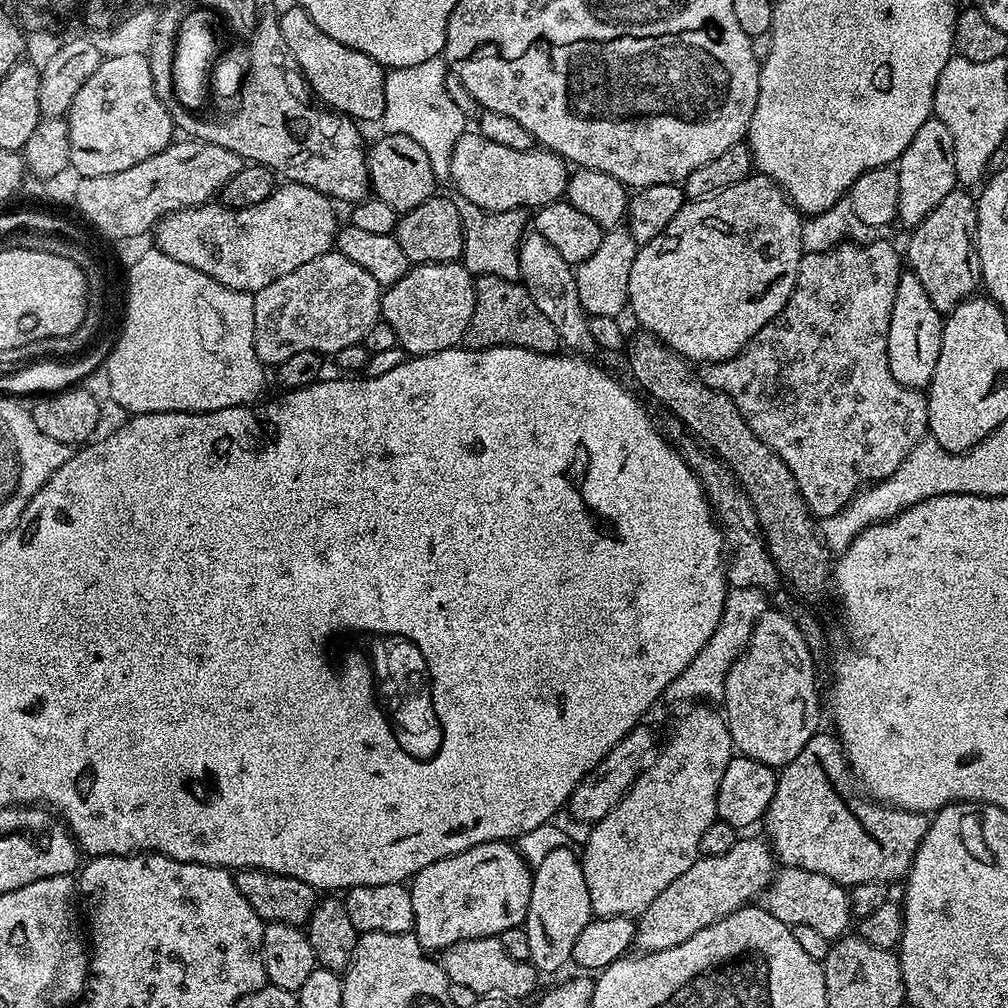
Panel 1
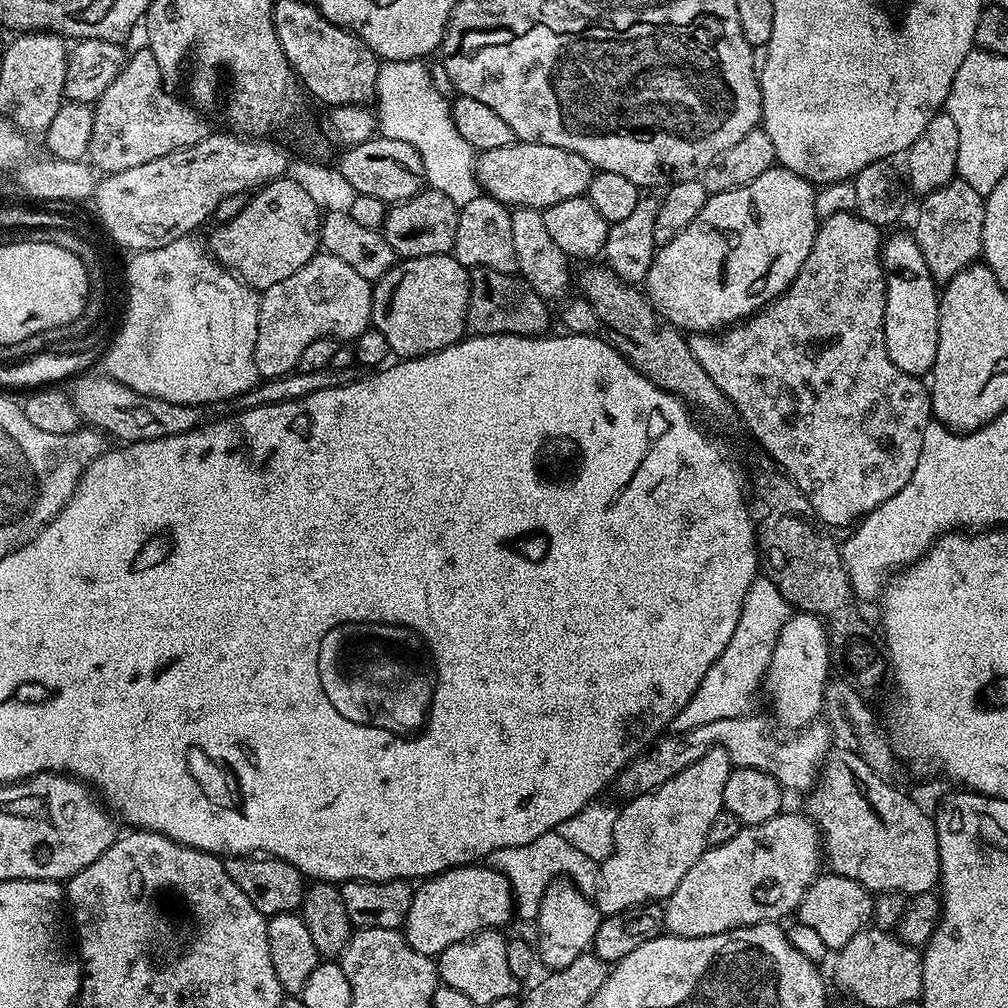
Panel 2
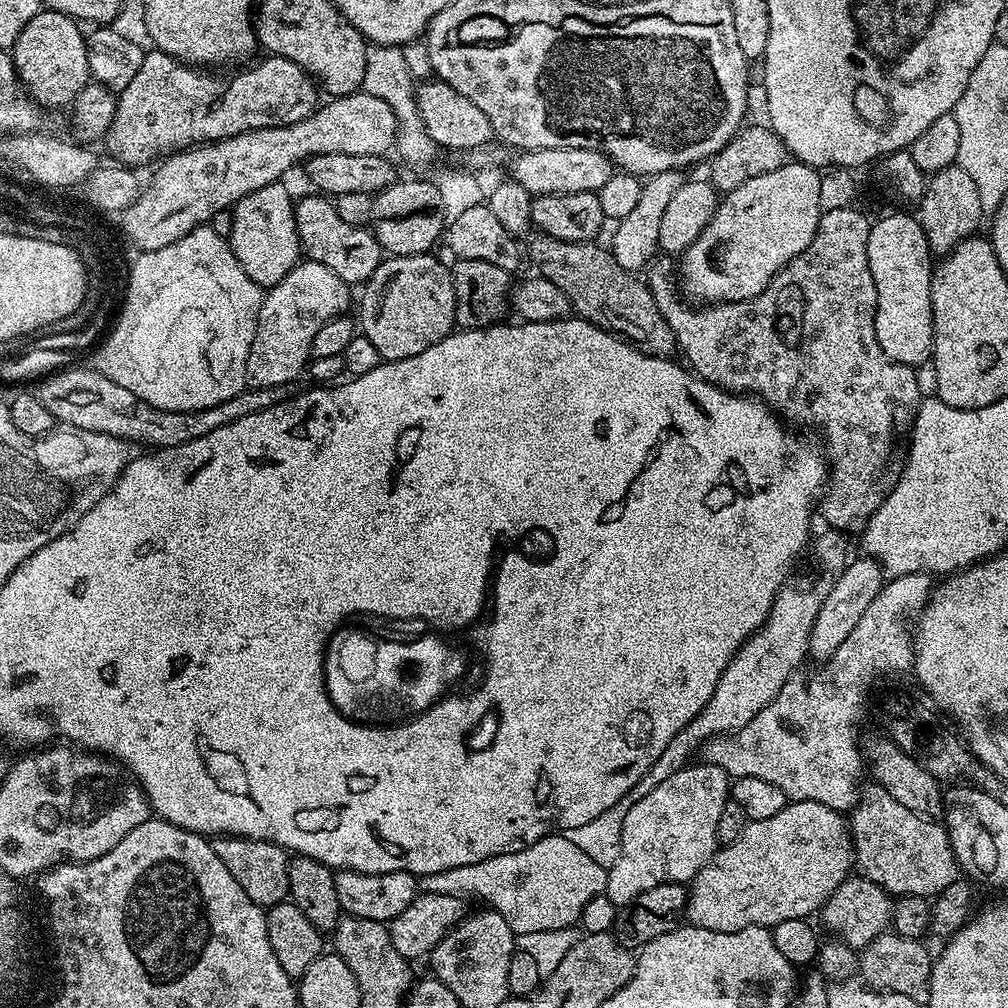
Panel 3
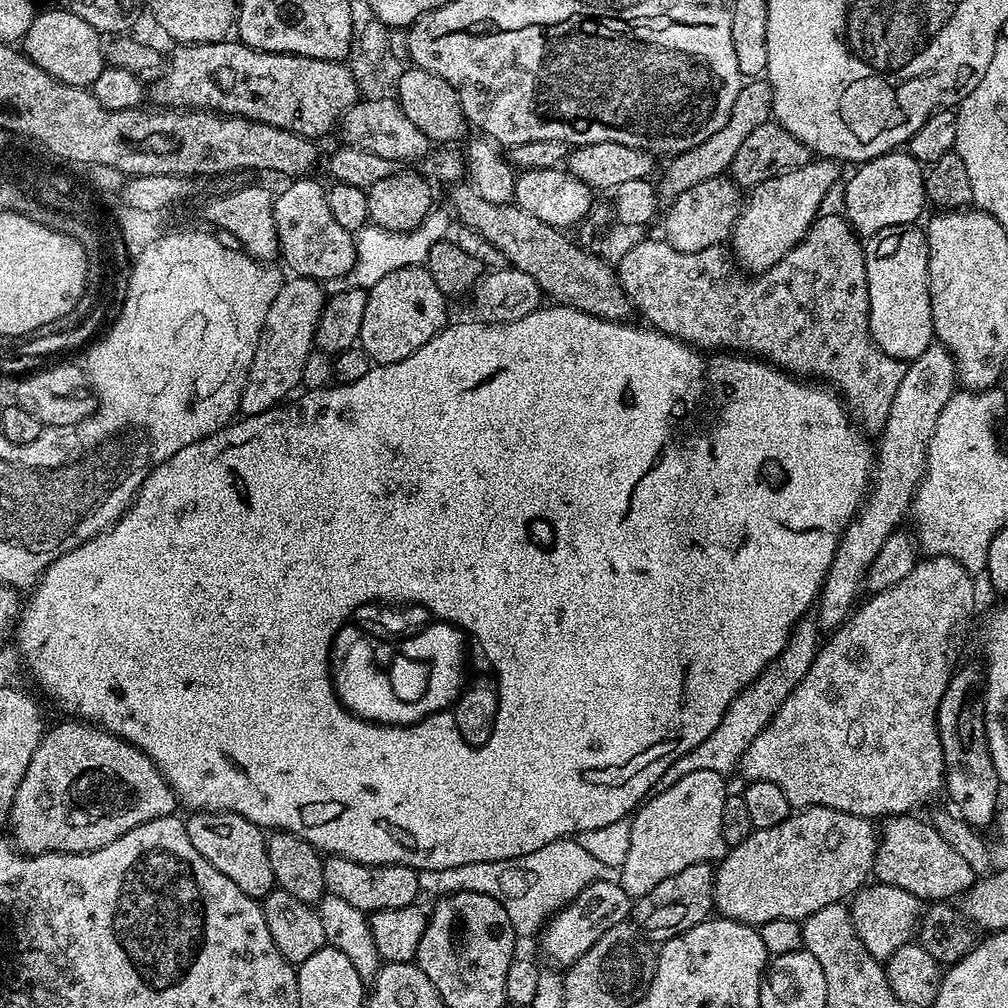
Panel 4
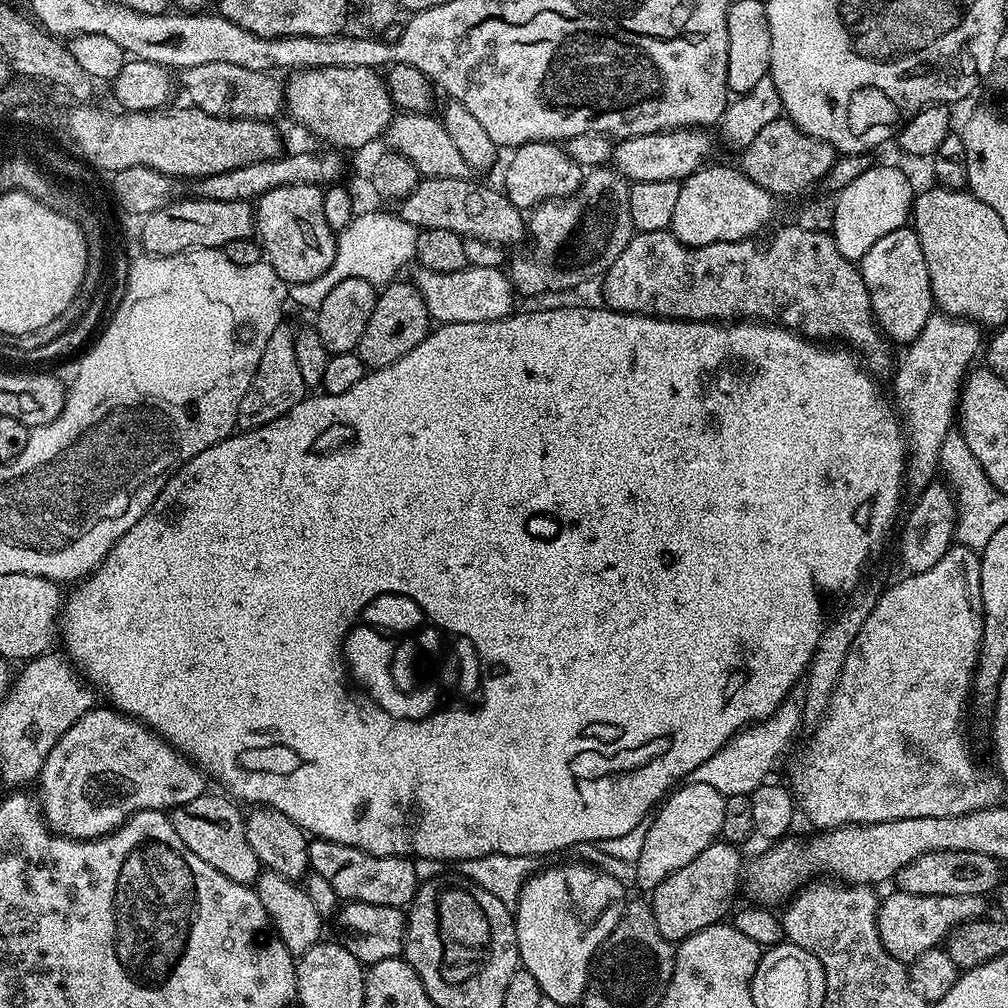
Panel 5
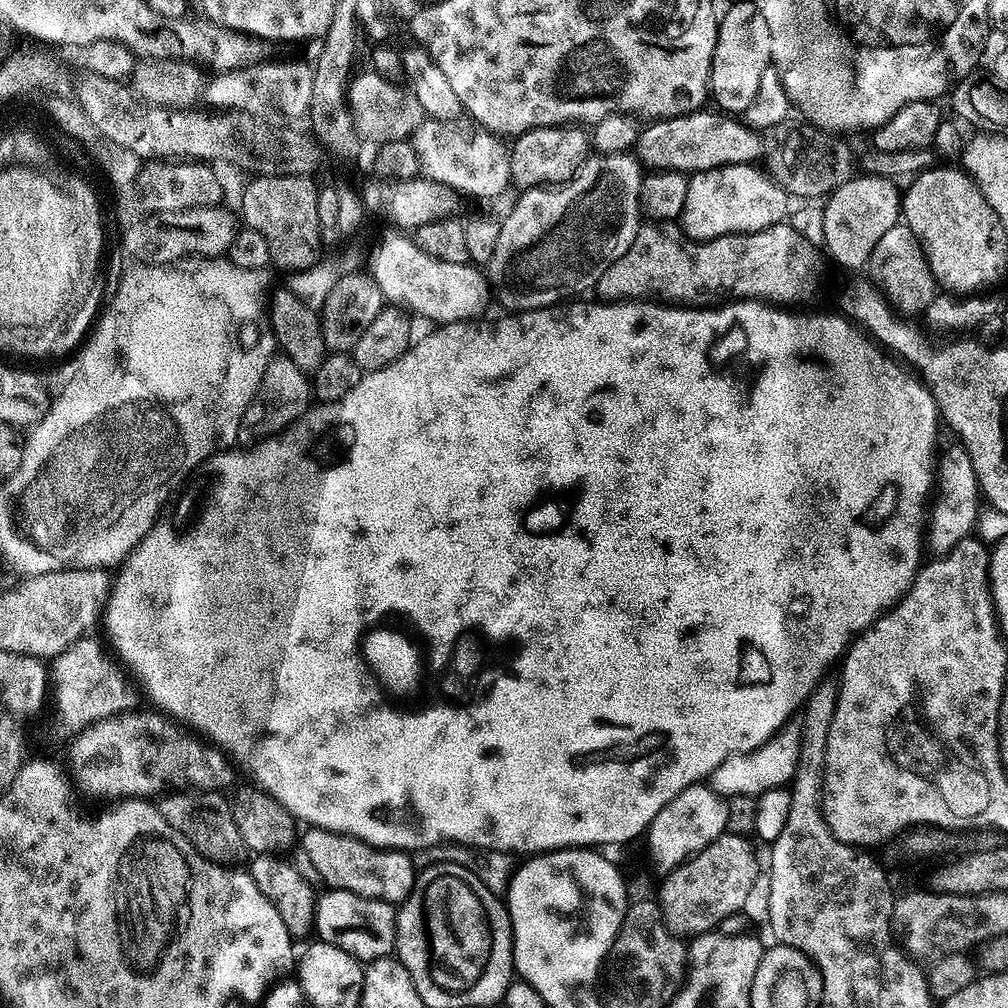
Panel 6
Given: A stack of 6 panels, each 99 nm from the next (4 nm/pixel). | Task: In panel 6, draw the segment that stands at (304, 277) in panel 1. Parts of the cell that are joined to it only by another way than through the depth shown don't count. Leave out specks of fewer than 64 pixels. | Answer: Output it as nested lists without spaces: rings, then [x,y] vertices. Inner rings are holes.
[[[283,354],[277,355],[269,360],[262,386],[258,390],[254,402],[250,402],[250,406],[242,418],[236,444],[252,446],[257,442],[263,442],[275,437],[284,429],[295,424],[308,411],[312,399],[312,385],[309,373],[304,372],[298,366],[294,366],[294,362],[290,362],[287,356]]]

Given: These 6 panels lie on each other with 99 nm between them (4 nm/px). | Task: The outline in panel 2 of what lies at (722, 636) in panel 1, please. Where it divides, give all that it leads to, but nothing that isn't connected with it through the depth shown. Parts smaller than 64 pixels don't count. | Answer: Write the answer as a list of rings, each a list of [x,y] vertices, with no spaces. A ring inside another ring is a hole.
[[[757,575],[750,590],[746,590],[738,626],[734,626],[734,634],[730,634],[730,642],[726,642],[726,648],[706,670],[706,676],[702,678],[698,688],[678,710],[678,714],[672,717],[671,731],[685,732],[694,730],[698,726],[706,726],[706,722],[718,722],[722,718],[749,715],[753,711],[752,703],[756,700],[756,688],[758,692],[764,679],[764,672],[770,666],[770,658],[774,654],[778,634],[789,615],[790,606],[786,598],[782,598],[778,586],[774,586],[769,576]]]

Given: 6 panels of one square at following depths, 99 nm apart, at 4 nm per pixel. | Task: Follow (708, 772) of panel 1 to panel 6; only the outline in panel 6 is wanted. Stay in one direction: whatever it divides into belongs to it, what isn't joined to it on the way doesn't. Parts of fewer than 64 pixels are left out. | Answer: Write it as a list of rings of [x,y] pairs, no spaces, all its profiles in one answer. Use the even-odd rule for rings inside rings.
[[[701,782],[682,790],[678,798],[672,798],[658,810],[654,822],[648,828],[648,852],[656,863],[655,871],[660,874],[673,872],[691,856],[697,856],[710,842],[725,835],[727,799],[720,796],[707,783]]]

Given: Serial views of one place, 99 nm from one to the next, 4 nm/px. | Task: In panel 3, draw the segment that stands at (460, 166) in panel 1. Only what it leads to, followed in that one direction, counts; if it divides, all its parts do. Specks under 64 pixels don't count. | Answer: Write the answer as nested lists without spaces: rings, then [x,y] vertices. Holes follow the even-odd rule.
[[[534,148],[524,150],[520,156],[511,161],[511,179],[520,183],[533,197],[546,194],[578,194],[579,192],[596,192],[605,184],[614,171],[612,159],[598,150],[589,148]]]

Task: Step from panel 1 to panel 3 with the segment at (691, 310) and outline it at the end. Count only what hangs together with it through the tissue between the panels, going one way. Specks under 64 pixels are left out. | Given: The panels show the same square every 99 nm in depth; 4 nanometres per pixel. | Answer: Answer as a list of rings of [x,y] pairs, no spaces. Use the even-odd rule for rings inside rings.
[[[789,162],[727,192],[706,230],[679,257],[678,284],[683,295],[706,305],[752,300],[762,294],[771,280],[810,246],[818,230],[820,177],[808,164]]]

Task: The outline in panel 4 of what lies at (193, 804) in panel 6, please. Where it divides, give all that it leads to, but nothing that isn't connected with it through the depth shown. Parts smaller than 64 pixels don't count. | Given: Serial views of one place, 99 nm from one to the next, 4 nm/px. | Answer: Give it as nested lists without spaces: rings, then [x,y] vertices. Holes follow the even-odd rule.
[[[201,812],[191,813],[192,817],[184,820],[184,829],[194,845],[194,850],[218,870],[218,874],[226,874],[242,894],[251,896],[253,900],[263,901],[265,896],[272,893],[276,887],[274,869],[270,867],[270,854],[266,854],[265,829],[258,827],[254,822],[242,818],[233,812]]]

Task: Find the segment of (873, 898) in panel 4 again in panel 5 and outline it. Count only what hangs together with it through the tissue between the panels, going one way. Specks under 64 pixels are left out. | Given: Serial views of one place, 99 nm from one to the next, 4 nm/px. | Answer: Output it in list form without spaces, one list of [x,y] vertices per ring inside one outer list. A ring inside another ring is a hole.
[[[892,890],[892,893],[886,895],[880,901],[880,908],[876,911],[876,921],[878,922],[878,938],[882,938],[882,946],[894,958],[898,958],[904,965],[911,965],[913,960],[918,959],[922,954],[926,954],[937,946],[943,945],[948,936],[953,931],[960,928],[961,925],[970,923],[972,920],[979,920],[985,915],[984,912],[985,897],[967,896],[966,894],[946,894],[945,896],[919,896],[899,890]]]

